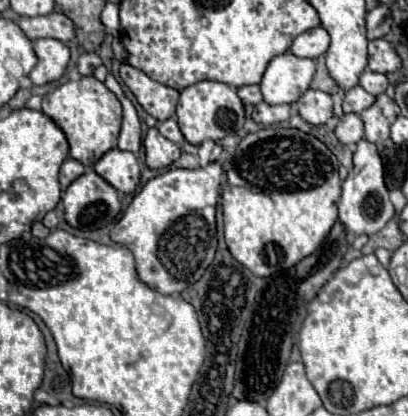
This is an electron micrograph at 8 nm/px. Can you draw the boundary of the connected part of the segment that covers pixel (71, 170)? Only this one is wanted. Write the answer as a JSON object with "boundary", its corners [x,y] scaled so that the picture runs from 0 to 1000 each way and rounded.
{"boundary":[[[164,382],[159,392],[154,392],[154,401],[150,401],[150,416],[145,416],[145,440],[150,440],[150,454],[164,454],[169,445],[174,445],[174,435],[179,430],[189,430],[194,421],[203,421],[208,416],[208,401],[194,392],[194,387],[184,387],[184,382]]]}

